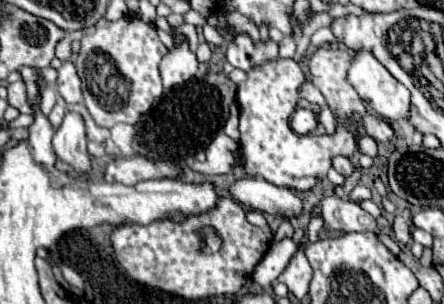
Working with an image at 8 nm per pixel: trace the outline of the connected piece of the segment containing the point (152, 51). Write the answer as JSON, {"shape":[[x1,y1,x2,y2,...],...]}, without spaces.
{"shape":[[125,16,117,22,103,20,97,24,95,32,81,38,81,50,75,66,83,82,85,106,99,126,113,128,115,124,139,122,139,118,151,108,153,100,163,94,157,68,163,54,167,54,167,48,159,40,155,26,145,24,137,16]]}

